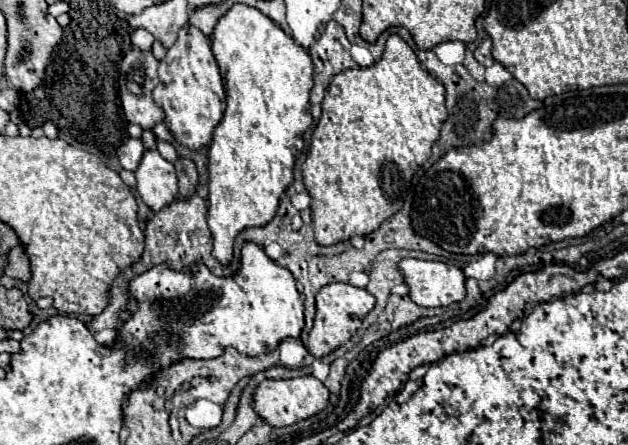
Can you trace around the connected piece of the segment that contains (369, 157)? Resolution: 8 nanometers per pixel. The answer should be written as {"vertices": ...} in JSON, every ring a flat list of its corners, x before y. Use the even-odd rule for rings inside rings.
{"vertices":[[398,33,388,37,380,61,370,67,346,69,332,77,322,101,322,117,312,131,308,157,302,165,304,185,312,197,314,233,320,245,334,245,352,235,368,235,400,211,412,175,428,161,430,147,440,137,440,127,448,117,444,95,444,85,420,65,410,45]]}

